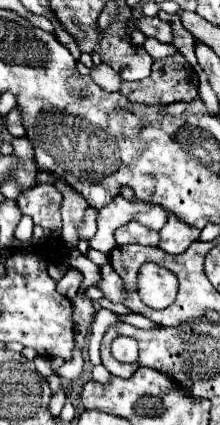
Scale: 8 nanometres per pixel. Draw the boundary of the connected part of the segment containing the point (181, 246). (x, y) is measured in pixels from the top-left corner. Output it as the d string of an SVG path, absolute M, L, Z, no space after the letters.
M168 213L168 221L160 229L158 247L170 255L178 255L178 253L184 253L190 247L190 243L196 241L198 237L200 237L198 227L188 227L188 223L180 223L180 219L176 219L172 213Z

